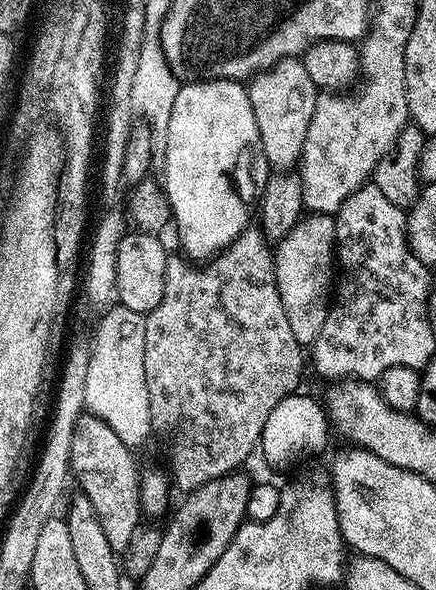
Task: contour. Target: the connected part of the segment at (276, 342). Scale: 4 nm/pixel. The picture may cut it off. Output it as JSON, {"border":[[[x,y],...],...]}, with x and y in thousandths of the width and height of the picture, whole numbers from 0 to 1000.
{"border":[[[569,386],[518,424],[507,424],[470,447],[456,449],[456,458],[443,458],[443,449],[392,449],[381,459],[381,480],[372,490],[367,515],[346,532],[335,534],[335,561],[330,563],[330,644],[339,651],[339,685],[344,686],[344,727],[351,741],[362,742],[372,763],[381,768],[385,808],[401,832],[433,834],[456,831],[498,810],[534,803],[546,790],[573,768],[585,768],[599,746],[601,727],[617,708],[617,700],[633,692],[640,680],[656,669],[672,669],[686,658],[683,646],[693,641],[693,600],[697,590],[670,569],[670,554],[661,549],[661,536],[651,536],[651,515],[642,508],[642,495],[628,466],[628,434],[622,412],[610,408],[599,388]]]}

